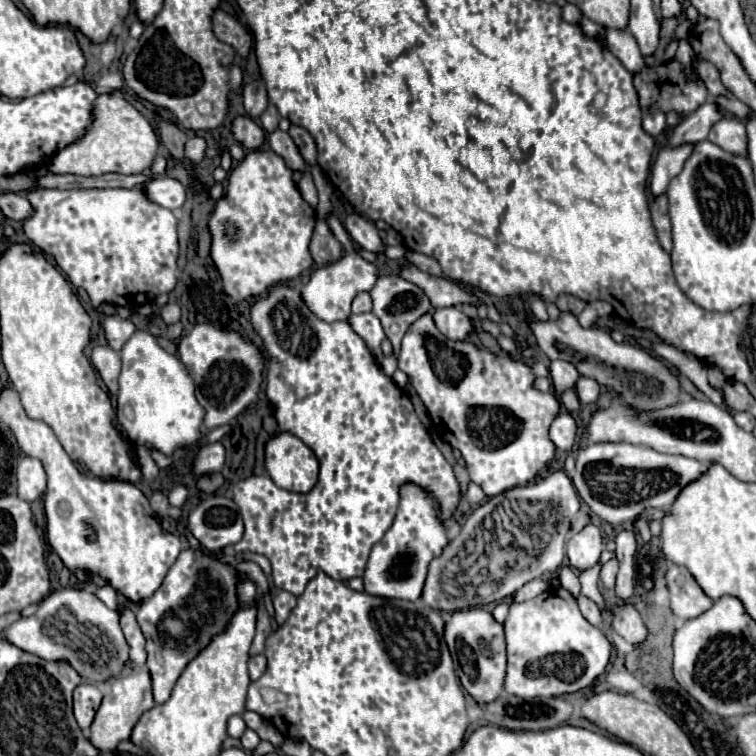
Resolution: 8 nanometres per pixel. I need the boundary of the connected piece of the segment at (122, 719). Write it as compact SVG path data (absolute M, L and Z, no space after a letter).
M137 668L117 676L109 682L107 688L109 690L105 692L101 708L97 710L95 720L91 724L91 744L101 752L113 752L121 740L127 740L131 736L131 730L137 724L139 716L155 706L151 690L151 674L147 668Z

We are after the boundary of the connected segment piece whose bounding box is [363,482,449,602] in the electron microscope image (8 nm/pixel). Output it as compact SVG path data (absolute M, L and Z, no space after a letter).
M405 482L399 490L399 510L395 522L381 538L381 542L371 550L363 574L365 592L381 598L401 598L411 602L419 600L423 594L429 562L439 558L445 546L449 546L449 536L441 518L439 502L423 486Z

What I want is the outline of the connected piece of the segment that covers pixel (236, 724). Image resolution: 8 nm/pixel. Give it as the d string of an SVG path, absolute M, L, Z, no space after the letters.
M231 716L229 722L227 722L227 734L231 738L241 738L241 734L245 732L245 720L241 716Z

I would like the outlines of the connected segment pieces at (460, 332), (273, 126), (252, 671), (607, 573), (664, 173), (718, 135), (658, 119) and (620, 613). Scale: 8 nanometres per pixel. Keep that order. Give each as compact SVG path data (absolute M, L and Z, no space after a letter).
M455 306L437 308L433 312L433 320L437 330L445 334L449 340L465 340L473 330L471 320L461 312L461 308L455 308Z
M269 104L269 108L261 114L261 126L267 134L271 134L273 130L277 130L277 124L279 124L279 114L277 114L277 108L273 104Z
M263 654L253 656L253 658L249 660L249 676L251 676L251 680L257 680L257 678L265 672L265 668L267 668L265 656L263 656Z
M609 560L609 562L603 564L603 568L601 568L601 582L603 582L605 588L613 588L613 586L615 586L617 570L619 570L617 560Z
M685 144L681 148L665 148L657 154L655 158L655 164L651 168L651 184L649 184L649 190L651 190L651 196L657 198L661 194L665 194L669 182L681 172L681 166L685 162L685 158L689 158L693 146Z
M723 116L719 122L711 126L709 140L717 146L721 146L727 152L745 156L747 150L747 134L745 134L745 124L739 118L729 118Z
M651 110L643 112L643 130L649 136L659 136L663 128L665 128L665 112L651 112Z
M627 602L611 606L611 626L619 636L623 636L631 644L643 642L647 634L639 612L635 610L633 604Z

